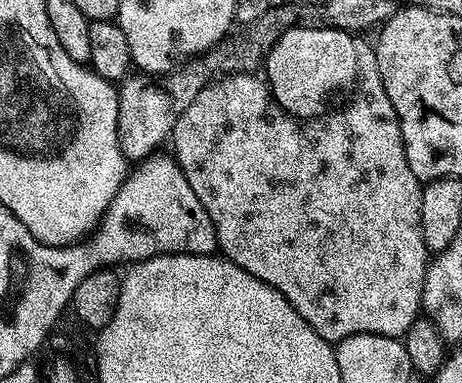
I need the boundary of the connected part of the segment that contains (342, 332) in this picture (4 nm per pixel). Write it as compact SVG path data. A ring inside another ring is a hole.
M363 57L366 68L367 90L370 98L366 103L358 103L357 109L344 112L337 119L332 120L328 132L323 134L318 142L303 140L293 131L292 125L279 117L268 116L267 100L262 92L254 88L246 79L234 79L220 87L209 84L201 90L197 100L190 103L177 124L172 130L170 137L171 151L174 159L179 164L182 174L186 174L186 182L198 194L198 202L206 206L210 214L210 222L214 222L216 231L216 243L219 251L227 259L232 260L246 274L254 274L266 286L274 286L306 322L322 338L330 342L337 342L354 334L374 334L392 337L403 337L404 331L421 315L424 303L424 279L428 273L430 253L424 245L422 230L420 229L420 211L422 210L422 194L424 193L422 181L416 177L414 170L410 170L410 162L406 162L406 150L402 142L402 130L398 122L398 114L394 114L394 106L390 106L390 98L386 98L386 90L382 86L382 78L376 68L376 57Z

